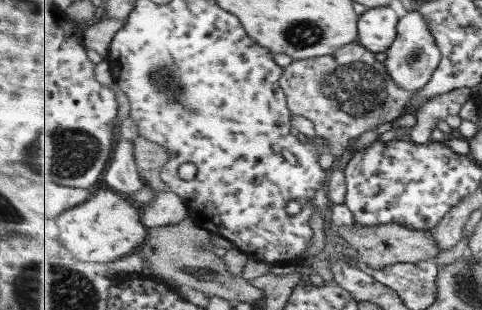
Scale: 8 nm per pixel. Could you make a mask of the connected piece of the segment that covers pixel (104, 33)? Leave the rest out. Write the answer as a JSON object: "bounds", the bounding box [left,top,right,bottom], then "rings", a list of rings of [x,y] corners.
{"bounds":[81,19,127,59],"rings":[[[110,19],[99,21],[88,25],[81,32],[84,37],[84,46],[89,49],[94,49],[100,53],[100,57],[106,59],[108,56],[108,48],[113,41],[116,33],[125,27],[127,19]]]}

